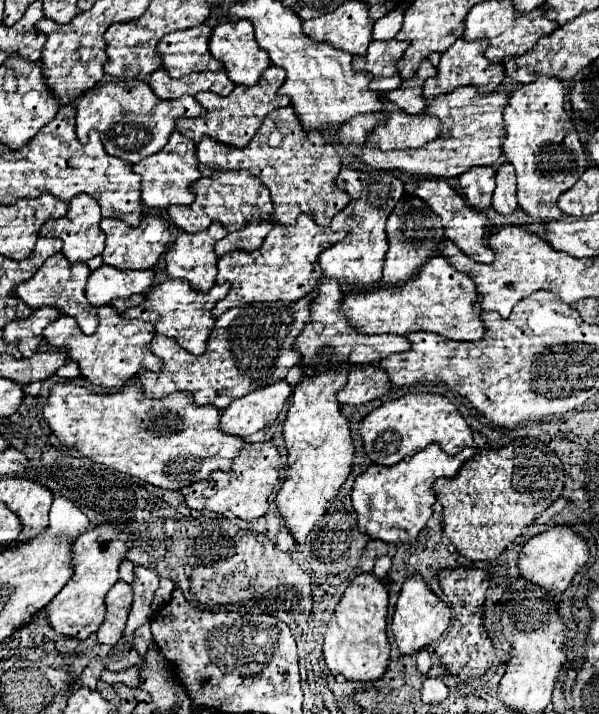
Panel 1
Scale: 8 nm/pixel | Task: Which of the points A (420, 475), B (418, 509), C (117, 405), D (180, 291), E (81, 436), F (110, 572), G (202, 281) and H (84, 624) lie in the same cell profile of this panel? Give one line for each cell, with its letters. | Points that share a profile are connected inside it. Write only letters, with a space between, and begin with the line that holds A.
A B
C E
D
F H
G

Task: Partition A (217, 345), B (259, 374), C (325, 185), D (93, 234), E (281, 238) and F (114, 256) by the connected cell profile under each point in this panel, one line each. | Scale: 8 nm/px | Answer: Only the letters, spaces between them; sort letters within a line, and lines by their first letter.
A B
C
D
E
F

